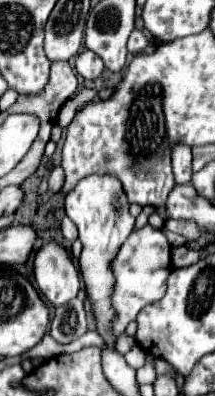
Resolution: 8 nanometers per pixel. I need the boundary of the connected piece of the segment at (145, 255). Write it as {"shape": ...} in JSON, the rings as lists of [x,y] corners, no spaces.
{"shape":[[[144,225],[136,229],[126,243],[122,245],[118,257],[114,259],[114,275],[116,275],[116,291],[114,291],[114,309],[118,309],[118,321],[114,321],[114,335],[124,333],[130,321],[136,319],[138,311],[154,301],[160,301],[166,293],[166,279],[172,271],[170,243],[160,229]]]}

